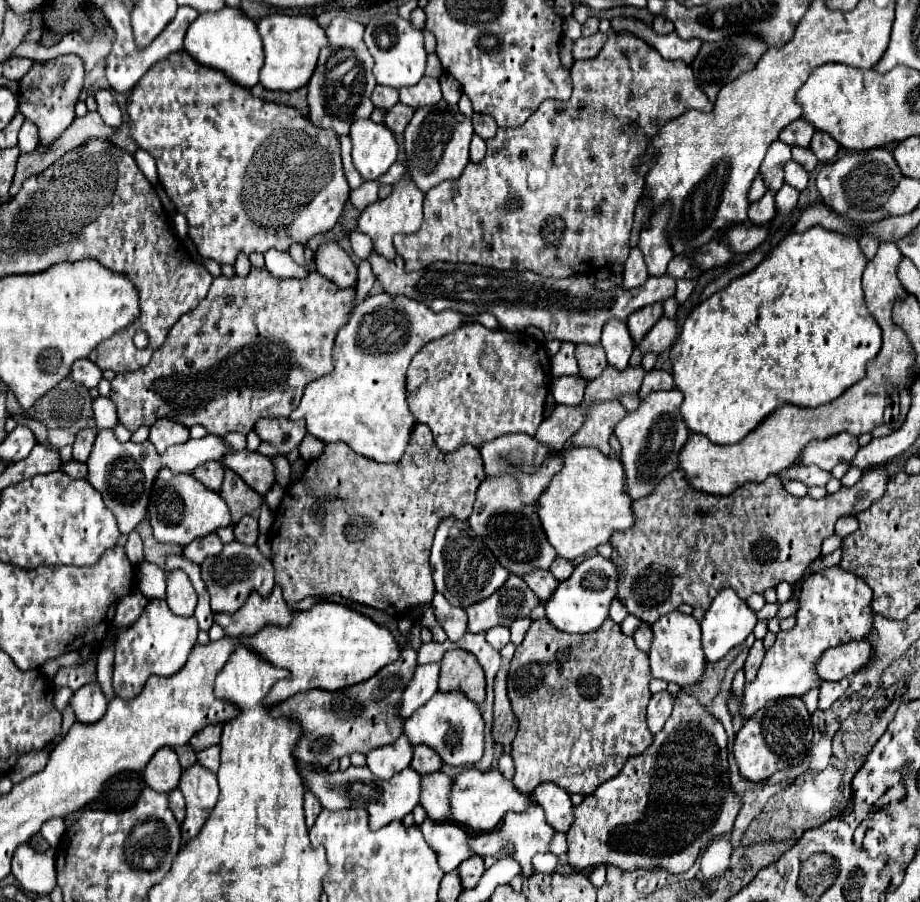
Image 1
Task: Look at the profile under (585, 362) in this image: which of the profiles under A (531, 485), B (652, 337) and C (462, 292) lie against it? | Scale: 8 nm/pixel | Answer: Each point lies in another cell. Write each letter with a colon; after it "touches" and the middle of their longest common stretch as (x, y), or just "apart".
A: apart
B: apart
C: touches (587, 343)

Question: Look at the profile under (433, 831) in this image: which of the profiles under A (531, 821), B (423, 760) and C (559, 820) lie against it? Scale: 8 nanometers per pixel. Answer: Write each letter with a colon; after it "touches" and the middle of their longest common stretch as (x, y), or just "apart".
A: touches (469, 845)
B: apart
C: apart

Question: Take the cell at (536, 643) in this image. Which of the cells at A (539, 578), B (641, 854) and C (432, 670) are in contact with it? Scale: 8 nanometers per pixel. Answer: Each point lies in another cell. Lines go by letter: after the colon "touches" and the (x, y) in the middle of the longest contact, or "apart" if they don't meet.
A: apart
B: touches (621, 769)
C: apart

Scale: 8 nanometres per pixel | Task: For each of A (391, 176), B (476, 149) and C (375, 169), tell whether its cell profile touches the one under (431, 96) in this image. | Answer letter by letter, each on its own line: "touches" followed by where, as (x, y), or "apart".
A: apart
B: apart
C: apart

